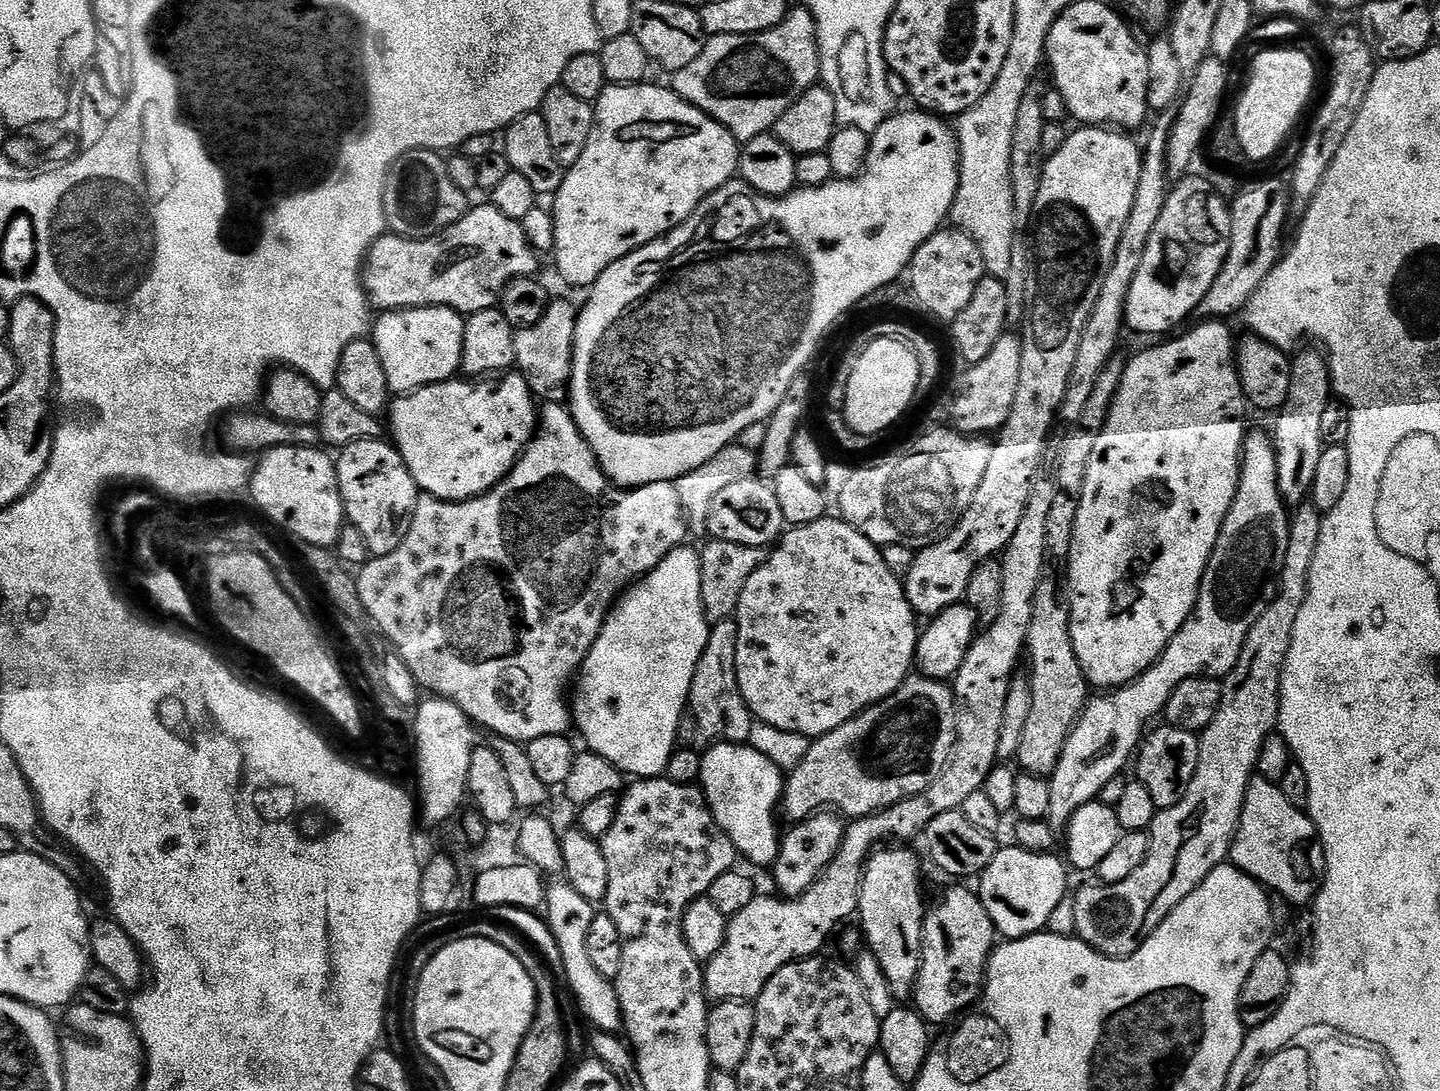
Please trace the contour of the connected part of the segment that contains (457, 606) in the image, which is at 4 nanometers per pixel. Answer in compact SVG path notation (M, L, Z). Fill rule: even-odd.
M545 403L539 409L536 431L527 448L516 465L489 492L484 492L473 500L439 500L433 496L421 495L398 550L369 559L359 569L356 585L367 619L372 619L380 627L381 634L385 636L381 637L396 649L425 693L454 702L454 706L462 709L473 725L480 727L481 724L482 727L489 728L492 736L527 742L542 738L542 734L562 736L569 731L570 704L566 693L579 673L580 665L590 654L614 601L629 585L654 570L668 552L681 547L685 543L684 535L687 537L689 532L684 507L673 481L654 482L633 489L613 484L600 468L594 450L578 430L571 411L563 403Z

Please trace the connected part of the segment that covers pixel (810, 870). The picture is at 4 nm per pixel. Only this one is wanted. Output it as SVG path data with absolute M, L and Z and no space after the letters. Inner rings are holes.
M820 810L816 815L791 825L789 832L783 833L780 853L770 865L775 891L784 898L795 898L803 894L824 872L825 866L838 854L844 837L845 821L835 811Z

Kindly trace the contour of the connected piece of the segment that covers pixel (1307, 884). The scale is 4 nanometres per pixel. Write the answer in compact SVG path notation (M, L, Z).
M1259 774L1253 775L1248 783L1240 821L1232 838L1230 860L1241 872L1263 884L1265 889L1282 894L1282 898L1286 898L1293 906L1307 905L1315 900L1316 893L1320 891L1320 881L1324 879L1324 847L1314 822L1301 805L1290 802L1290 798L1282 794L1277 781L1268 780Z

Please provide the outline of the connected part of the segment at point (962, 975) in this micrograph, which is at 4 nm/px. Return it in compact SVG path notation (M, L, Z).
M948 888L941 894L940 901L924 914L920 969L914 989L914 1007L923 1020L932 1026L944 1024L951 1016L959 1017L979 1001L988 959L997 943L994 922L973 889L971 892L968 888Z

